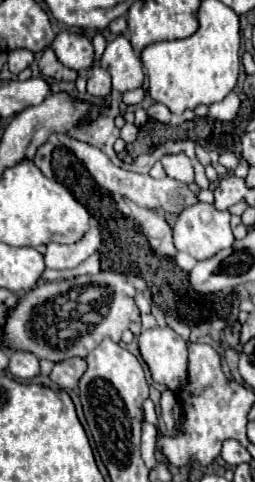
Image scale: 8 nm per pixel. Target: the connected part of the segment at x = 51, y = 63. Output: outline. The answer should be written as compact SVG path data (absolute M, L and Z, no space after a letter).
M50 47L44 49L44 55L40 59L40 71L42 71L44 77L62 79L62 81L74 81L78 77L78 73L74 69L68 69L66 65L62 65L58 61L58 57L54 55L54 51Z

